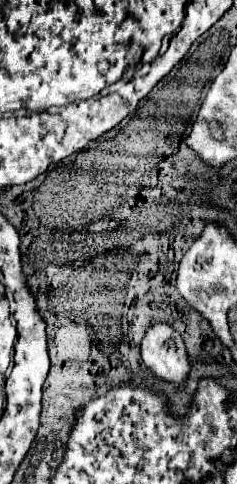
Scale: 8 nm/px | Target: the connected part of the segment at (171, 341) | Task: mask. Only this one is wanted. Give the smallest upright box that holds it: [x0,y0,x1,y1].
[142,324,190,384]

